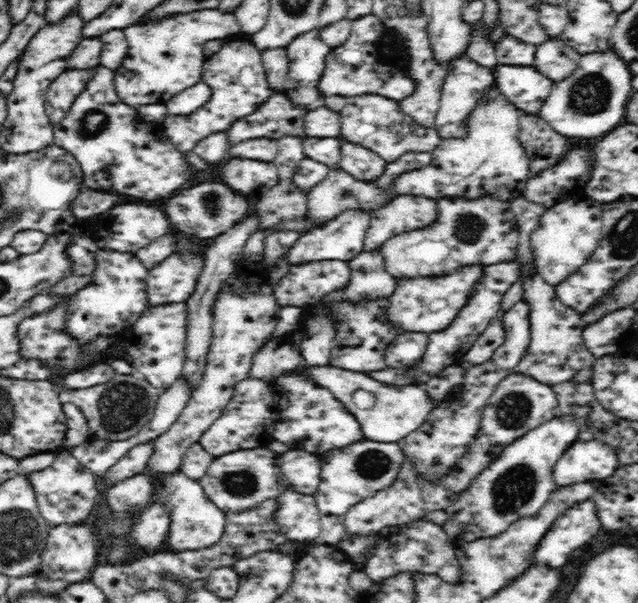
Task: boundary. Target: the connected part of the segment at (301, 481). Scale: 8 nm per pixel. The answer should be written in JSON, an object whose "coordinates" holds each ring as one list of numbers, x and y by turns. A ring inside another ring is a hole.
{"coordinates":[[304,450,280,454,280,470,290,488,301,494,314,495,320,484,320,462]]}

